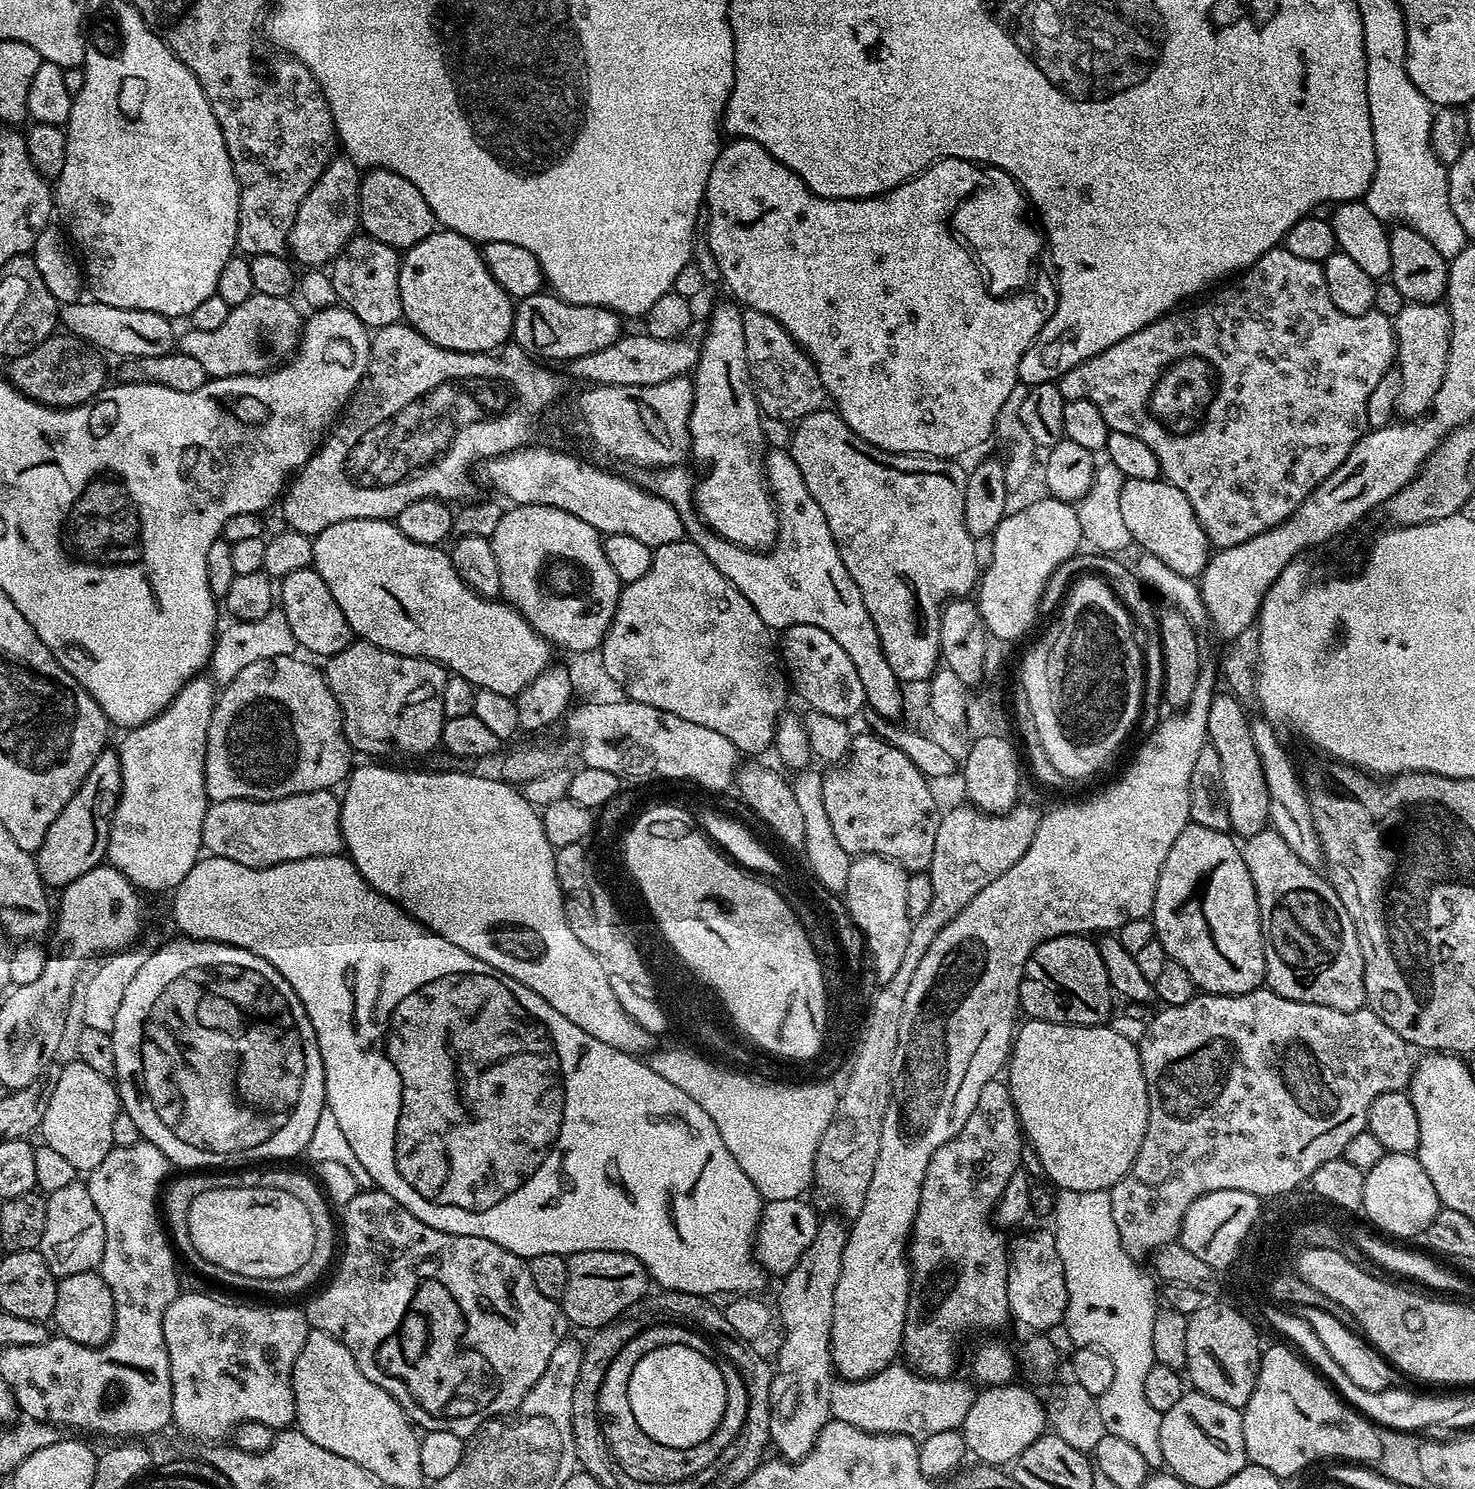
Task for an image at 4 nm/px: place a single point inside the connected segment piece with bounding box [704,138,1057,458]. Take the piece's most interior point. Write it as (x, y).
(918, 356)

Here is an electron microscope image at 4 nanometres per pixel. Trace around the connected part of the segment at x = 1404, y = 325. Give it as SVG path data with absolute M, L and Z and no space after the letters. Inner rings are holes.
M1405 303L1404 309L1394 318L1396 330L1396 358L1402 374L1402 395L1398 397L1396 416L1415 418L1424 415L1432 407L1438 390L1442 390L1442 378L1446 378L1446 366L1450 358L1452 316L1447 303Z

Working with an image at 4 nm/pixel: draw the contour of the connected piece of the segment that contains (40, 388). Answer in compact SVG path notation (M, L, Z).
M53 334L24 355L11 359L9 381L48 407L72 408L91 403L107 385L103 355L67 334Z

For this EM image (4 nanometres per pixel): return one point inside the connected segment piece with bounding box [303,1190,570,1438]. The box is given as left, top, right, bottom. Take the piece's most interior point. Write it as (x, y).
(452, 1326)

